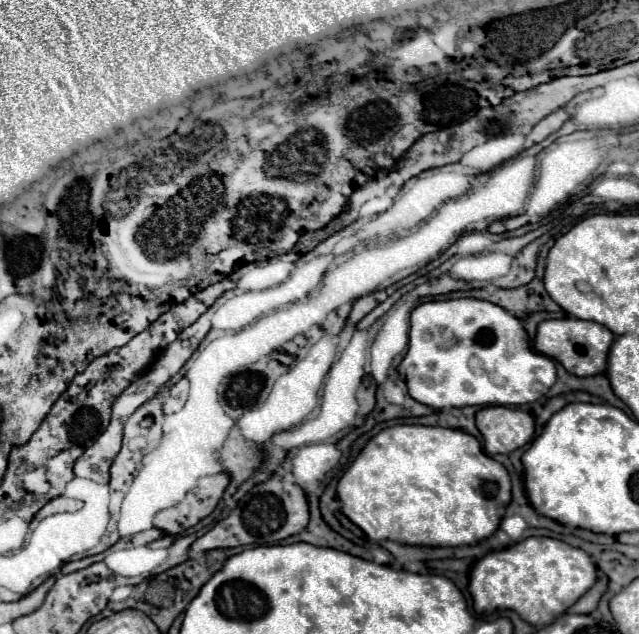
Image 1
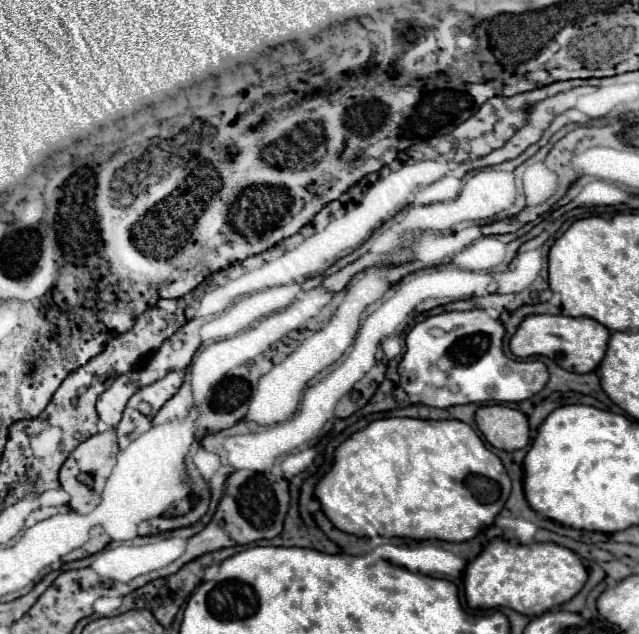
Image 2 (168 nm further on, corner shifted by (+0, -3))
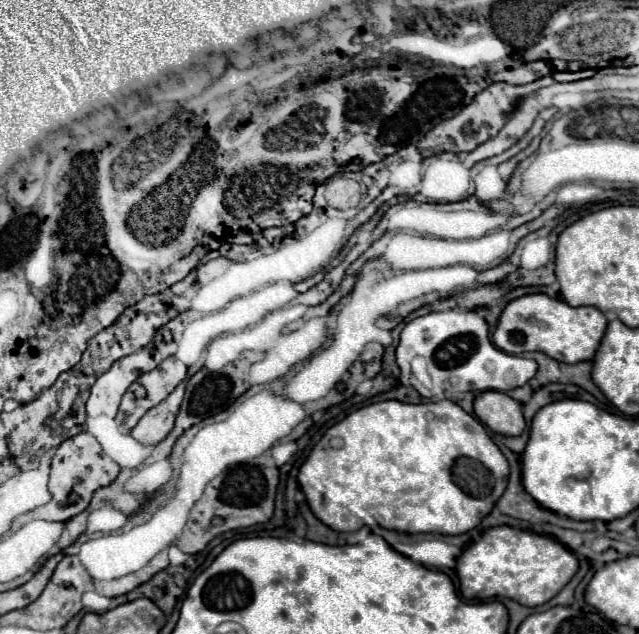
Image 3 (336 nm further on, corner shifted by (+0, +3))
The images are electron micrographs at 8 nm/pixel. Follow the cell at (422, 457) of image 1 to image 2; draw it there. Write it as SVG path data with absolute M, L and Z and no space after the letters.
M379 418L369 422L363 430L357 430L351 434L343 444L339 444L333 452L333 464L327 474L321 476L321 480L315 486L315 496L321 504L321 510L325 516L337 524L339 530L349 532L357 537L374 537L375 535L385 538L413 538L413 540L445 540L445 542L465 542L475 538L485 526L491 526L495 516L501 512L507 496L511 492L511 480L499 460L497 454L493 454L479 434L461 420L417 420L417 418Z

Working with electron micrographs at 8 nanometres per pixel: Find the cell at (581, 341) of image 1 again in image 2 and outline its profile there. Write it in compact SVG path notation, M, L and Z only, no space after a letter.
M531 314L527 318L523 318L523 322L519 324L517 332L511 336L509 340L509 350L517 356L517 358L529 358L529 356L547 356L551 360L555 360L561 368L569 370L569 372L593 372L605 350L607 350L607 340L609 340L609 330L595 322L593 318L571 318L571 316L563 316L563 314Z

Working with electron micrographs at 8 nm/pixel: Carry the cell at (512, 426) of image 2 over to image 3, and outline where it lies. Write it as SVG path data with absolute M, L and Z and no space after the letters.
M481 392L473 406L477 418L495 434L519 436L525 430L521 404L503 392Z

